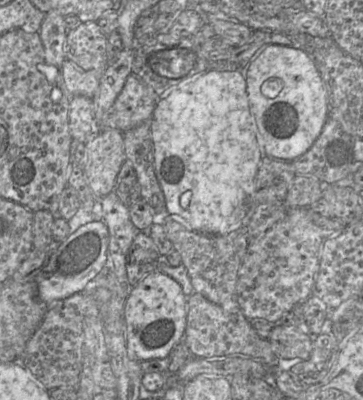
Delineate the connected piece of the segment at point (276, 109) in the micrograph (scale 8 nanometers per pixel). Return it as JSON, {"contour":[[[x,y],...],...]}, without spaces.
{"contour":[[[268,44],[263,47],[255,57],[251,60],[247,66],[247,76],[246,76],[246,86],[247,86],[247,95],[250,104],[250,112],[255,124],[255,135],[257,140],[257,145],[260,150],[262,159],[266,156],[276,159],[279,161],[293,161],[303,155],[305,152],[310,149],[314,144],[316,139],[322,132],[324,124],[328,116],[328,93],[326,86],[322,77],[316,67],[316,63],[308,53],[306,49],[303,48],[304,45],[293,44],[292,46],[283,46],[277,44]]]}

